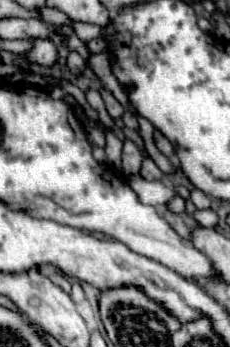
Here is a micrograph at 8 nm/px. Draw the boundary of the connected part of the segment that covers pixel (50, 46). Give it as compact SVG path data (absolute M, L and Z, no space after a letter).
M32 39L32 49L26 53L28 63L38 63L42 67L54 67L58 61L58 49L52 39Z

